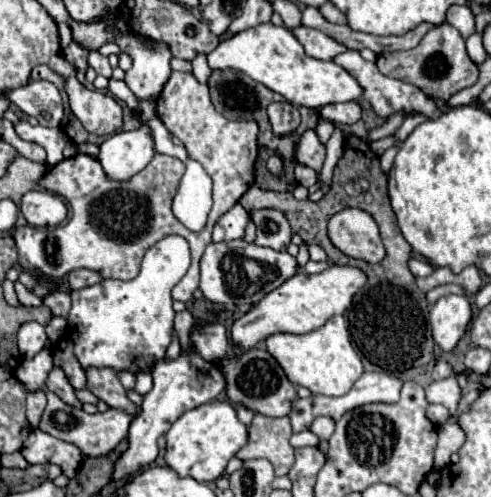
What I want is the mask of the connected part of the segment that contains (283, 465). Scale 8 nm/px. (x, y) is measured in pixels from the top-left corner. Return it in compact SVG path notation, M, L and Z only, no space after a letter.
M256 414L248 428L248 442L238 450L236 458L266 458L272 462L276 476L284 476L294 464L294 448L288 444L290 436L292 426L288 416L268 418Z

